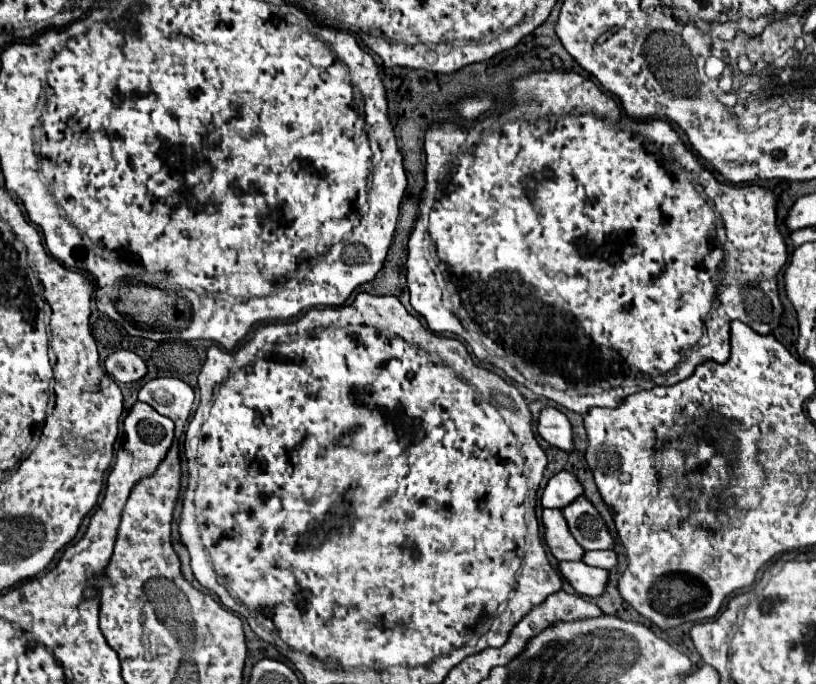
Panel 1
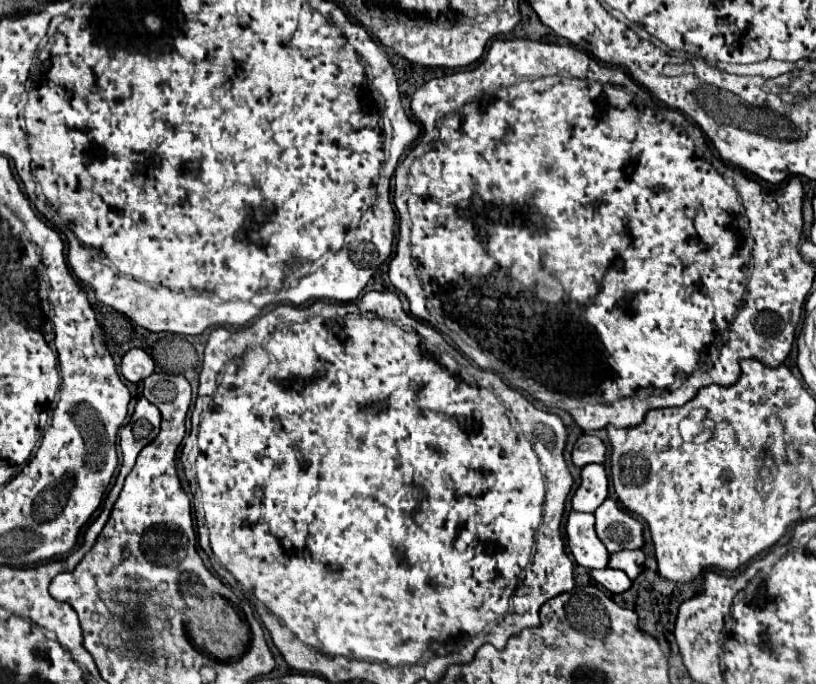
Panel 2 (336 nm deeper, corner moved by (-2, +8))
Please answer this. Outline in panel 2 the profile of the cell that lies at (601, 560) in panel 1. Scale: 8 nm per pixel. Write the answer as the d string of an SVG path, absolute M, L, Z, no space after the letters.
M621 550L611 554L609 568L623 570L631 580L635 580L643 570L643 562L645 562L645 554L641 550Z

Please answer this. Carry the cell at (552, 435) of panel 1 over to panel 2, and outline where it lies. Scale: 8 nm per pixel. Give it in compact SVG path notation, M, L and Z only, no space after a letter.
M585 434L577 440L573 450L573 464L577 468L583 468L587 464L603 464L607 456L607 448L601 438L593 434Z

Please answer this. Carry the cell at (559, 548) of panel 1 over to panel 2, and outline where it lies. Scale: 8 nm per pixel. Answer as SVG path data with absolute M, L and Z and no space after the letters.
M571 512L567 518L567 542L571 548L571 554L575 556L579 566L585 568L607 568L609 552L601 544L601 540L595 534L595 516L585 512Z

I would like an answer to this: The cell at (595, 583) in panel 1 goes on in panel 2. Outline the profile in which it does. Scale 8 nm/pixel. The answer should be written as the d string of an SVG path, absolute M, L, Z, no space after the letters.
M611 568L591 570L591 576L613 594L623 594L631 588L631 580L627 578L627 574L623 574L619 570L611 570Z

